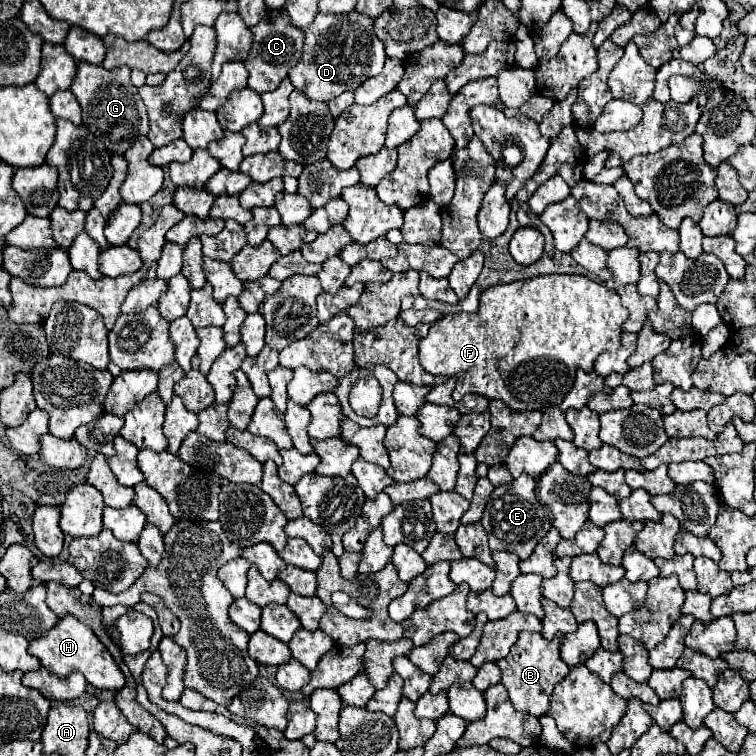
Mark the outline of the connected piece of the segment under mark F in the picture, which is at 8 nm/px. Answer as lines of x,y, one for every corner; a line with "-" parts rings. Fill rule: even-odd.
540,275
526,281
494,285
482,291
478,313
444,315
430,327
430,333
418,343
420,365
432,375
456,377
452,399
476,393
486,399
502,399
512,411
546,411
548,407
558,407
570,393
578,367
592,371
600,353
620,347
622,323
626,319
628,311
620,305
618,293
588,277

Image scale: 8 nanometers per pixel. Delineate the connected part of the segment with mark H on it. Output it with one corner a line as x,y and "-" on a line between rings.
64,615
58,619
58,623
48,629
44,635
40,635
38,639
34,639
28,647
30,655
38,657
42,667
50,673
56,673
60,677
66,677
70,671
78,671
86,677
86,681
92,687
98,689
110,689
116,691
118,687
122,687
124,675
118,669
116,661
112,659
112,655
108,653
108,649
98,641
98,637
92,633
92,629
88,625
84,625
80,619
76,619
74,615

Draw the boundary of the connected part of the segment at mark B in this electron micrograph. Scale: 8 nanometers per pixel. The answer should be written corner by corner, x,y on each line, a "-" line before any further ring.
522,631
518,633
518,641
514,643
508,657
498,661
498,667
502,669
502,685
508,689
510,701
516,711
524,711
534,717
540,717
548,711
550,691
570,671
570,667
558,655
560,641
562,641
562,635
556,635
554,639
544,639
540,633

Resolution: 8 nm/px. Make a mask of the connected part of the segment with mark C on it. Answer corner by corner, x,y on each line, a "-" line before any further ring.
272,9
266,13
266,17
254,25
252,29
254,35
254,43
252,43
252,51
248,55
246,69
250,71
248,77
248,87
254,89
256,93
264,93
264,91
274,91
278,87
278,83
288,75
288,71
298,63
298,59
302,57
302,39
304,39
304,31
298,29
296,25
290,23
288,11
282,9

